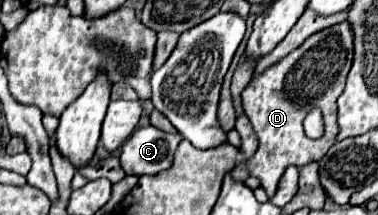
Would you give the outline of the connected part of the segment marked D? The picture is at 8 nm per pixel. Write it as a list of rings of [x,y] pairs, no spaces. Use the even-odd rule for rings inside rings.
[[[341,22],[341,24],[325,28],[317,34],[313,34],[311,38],[307,38],[297,50],[293,50],[283,60],[279,60],[277,64],[267,68],[261,76],[255,76],[247,84],[247,88],[243,90],[243,94],[241,94],[243,108],[245,108],[245,114],[249,116],[253,130],[259,138],[259,148],[251,158],[245,160],[245,166],[249,170],[249,176],[259,178],[259,182],[265,188],[269,198],[273,198],[273,194],[277,192],[277,184],[281,180],[281,174],[287,170],[287,166],[291,166],[291,164],[303,166],[303,164],[309,164],[313,160],[321,160],[327,154],[329,146],[335,142],[335,136],[337,136],[337,98],[343,92],[345,78],[347,78],[347,72],[351,68],[351,60],[353,60],[353,32],[351,32],[347,22]],[[313,108],[319,108],[323,112],[323,122],[325,122],[325,134],[317,140],[309,138],[303,130],[303,120],[305,120],[307,112],[311,112]]]

